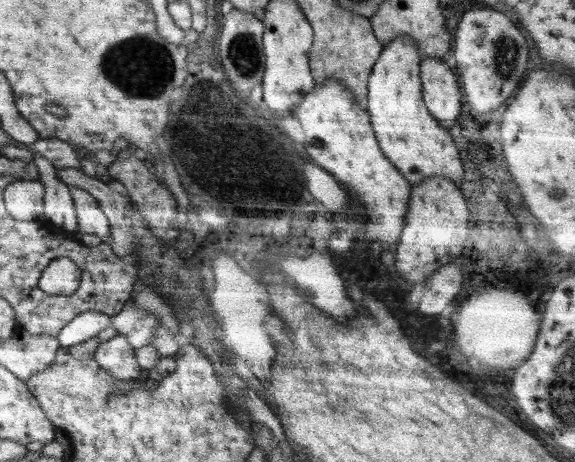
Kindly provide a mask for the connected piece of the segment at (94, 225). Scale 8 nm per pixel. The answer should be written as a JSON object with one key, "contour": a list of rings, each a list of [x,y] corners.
{"contour":[[[70,184],[67,186],[75,203],[79,223],[76,232],[98,235],[105,243],[109,236],[110,224],[99,201],[82,188]]]}

